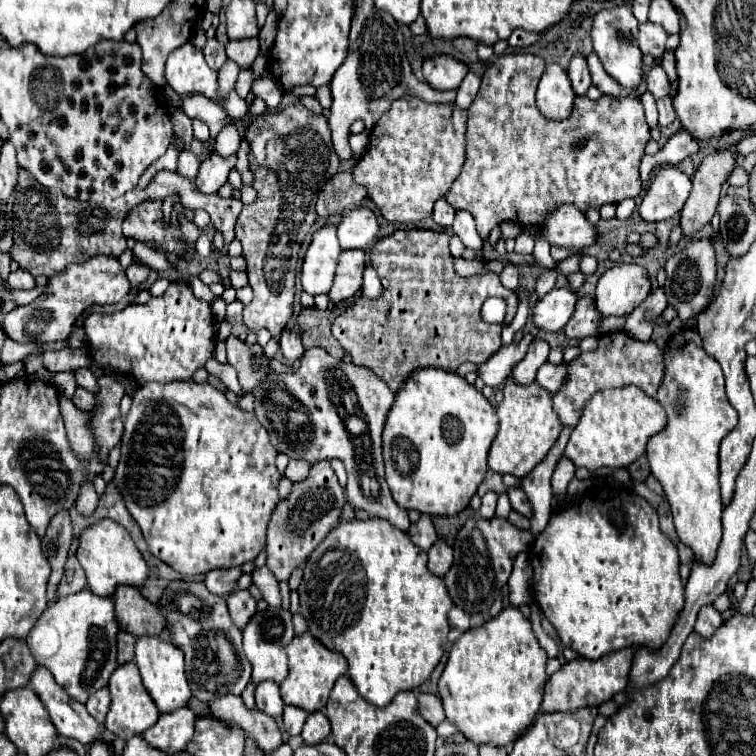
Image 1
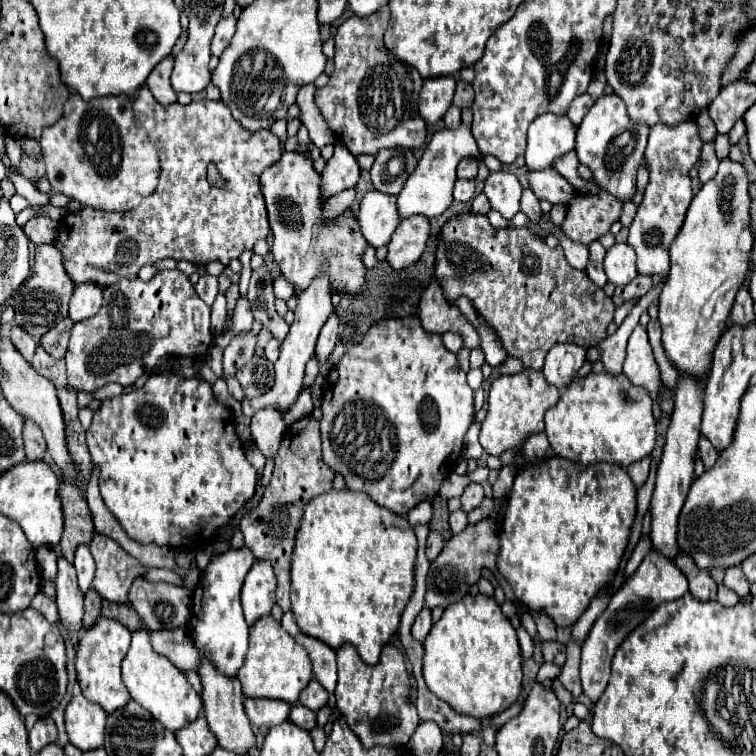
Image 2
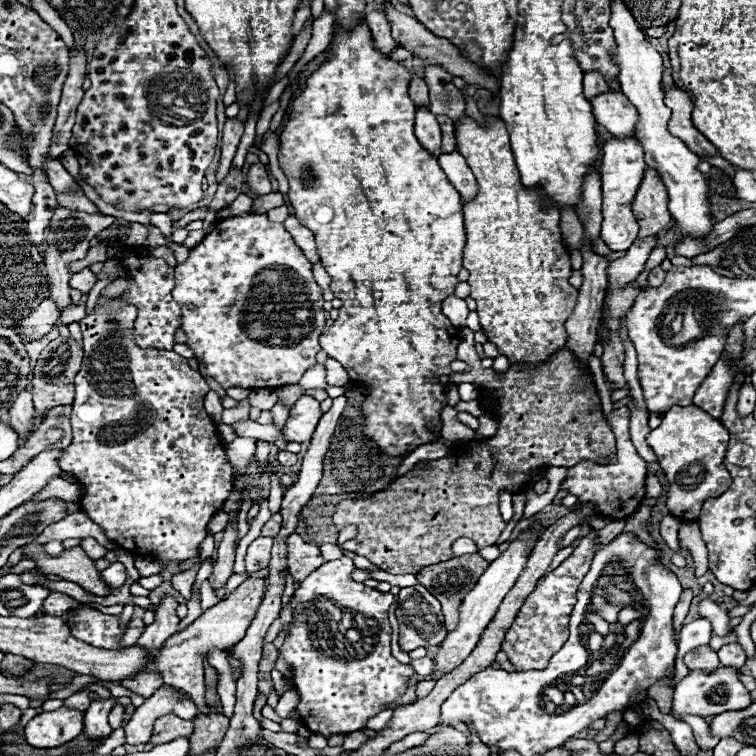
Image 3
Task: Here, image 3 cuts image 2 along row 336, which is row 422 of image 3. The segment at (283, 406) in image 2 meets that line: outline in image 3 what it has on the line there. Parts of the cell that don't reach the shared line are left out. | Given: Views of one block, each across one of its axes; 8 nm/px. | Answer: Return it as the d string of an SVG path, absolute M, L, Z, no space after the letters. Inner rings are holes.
M304 394L290 408L290 418L286 420L286 426L282 428L282 432L290 442L308 444L318 420L320 420L320 416L322 416L320 402L314 400L312 396Z

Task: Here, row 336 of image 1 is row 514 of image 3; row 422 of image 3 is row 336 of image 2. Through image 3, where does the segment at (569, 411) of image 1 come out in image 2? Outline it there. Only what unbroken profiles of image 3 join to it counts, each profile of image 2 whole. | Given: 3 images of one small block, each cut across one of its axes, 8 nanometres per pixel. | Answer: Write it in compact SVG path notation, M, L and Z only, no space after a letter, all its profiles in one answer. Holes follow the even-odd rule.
M662 282L656 284L646 296L642 296L638 300L638 304L632 308L632 312L624 318L624 322L618 326L616 334L608 336L606 340L602 340L596 348L590 348L586 352L586 360L588 362L596 362L600 360L604 364L604 370L608 374L622 374L622 362L624 362L624 356L626 356L626 342L628 342L628 336L631 335L634 328L639 324L640 314L646 312L648 304L652 302L652 298L658 298L660 296L660 288L662 288Z

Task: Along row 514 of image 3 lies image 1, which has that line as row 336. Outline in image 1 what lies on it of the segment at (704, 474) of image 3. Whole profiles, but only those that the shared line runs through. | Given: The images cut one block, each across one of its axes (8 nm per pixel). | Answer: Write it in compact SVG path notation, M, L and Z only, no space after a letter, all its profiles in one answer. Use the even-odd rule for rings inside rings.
M682 330L664 348L666 376L656 398L668 414L668 424L648 440L646 456L672 506L678 538L692 548L696 560L710 564L722 540L724 506L718 484L718 448L722 438L736 426L738 416L726 398L722 368L718 368L714 358L706 356L698 334L696 342L688 342L690 336L692 332Z

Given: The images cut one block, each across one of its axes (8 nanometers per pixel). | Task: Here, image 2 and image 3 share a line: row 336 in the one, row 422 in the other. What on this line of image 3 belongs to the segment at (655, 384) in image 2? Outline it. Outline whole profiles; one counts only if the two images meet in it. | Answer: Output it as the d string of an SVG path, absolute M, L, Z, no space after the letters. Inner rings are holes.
M630 398L628 408L630 408L630 436L632 436L632 444L636 446L638 454L646 462L656 462L654 452L646 444L646 434L650 432L650 428L648 428L648 412L642 410L642 408L638 408L636 402L634 402L634 398Z

